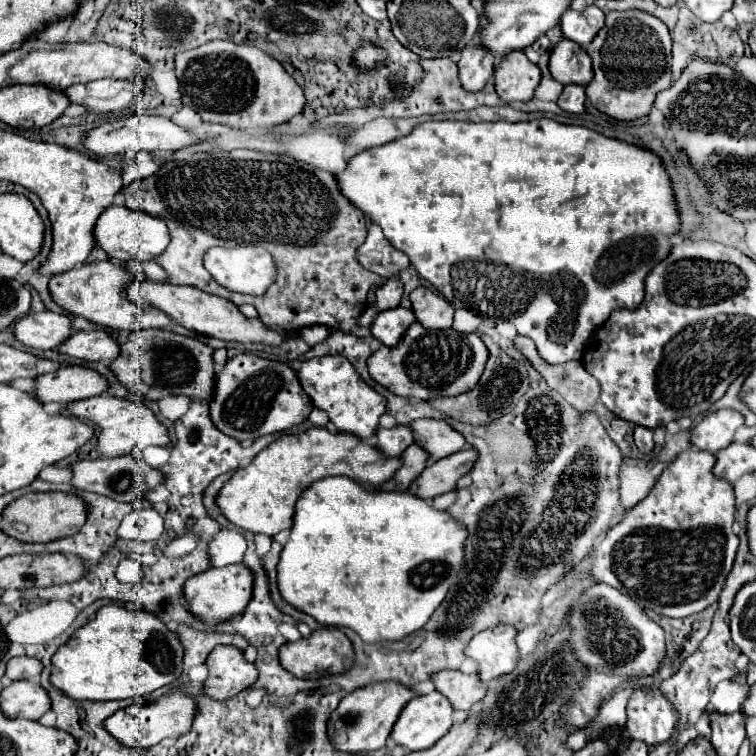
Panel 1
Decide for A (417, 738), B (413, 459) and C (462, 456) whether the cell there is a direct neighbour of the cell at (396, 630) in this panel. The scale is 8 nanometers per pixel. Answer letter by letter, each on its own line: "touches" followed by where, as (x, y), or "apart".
A: apart
B: touches (392, 490)
C: touches (418, 495)

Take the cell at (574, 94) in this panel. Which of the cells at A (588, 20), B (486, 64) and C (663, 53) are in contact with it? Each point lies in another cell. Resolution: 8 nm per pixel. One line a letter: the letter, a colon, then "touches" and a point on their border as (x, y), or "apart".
A: apart
B: apart
C: touches (585, 95)

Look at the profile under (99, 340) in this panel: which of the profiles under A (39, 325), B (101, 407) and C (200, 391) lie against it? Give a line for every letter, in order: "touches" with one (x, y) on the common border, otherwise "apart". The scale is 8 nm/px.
A: touches (66, 339)
B: apart
C: touches (118, 354)

